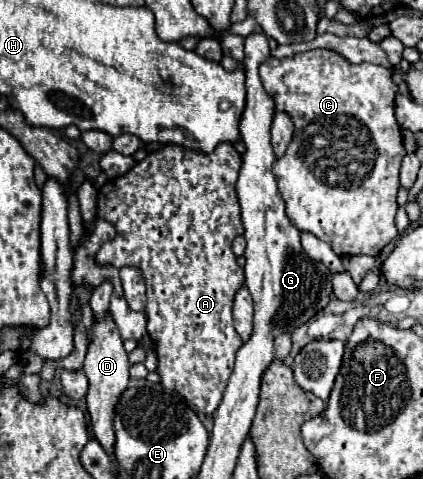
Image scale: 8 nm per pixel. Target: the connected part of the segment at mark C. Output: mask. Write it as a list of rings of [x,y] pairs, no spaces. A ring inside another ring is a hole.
[[[314,49],[290,59],[268,57],[260,65],[260,79],[274,99],[276,111],[288,113],[294,123],[292,143],[272,167],[292,225],[302,233],[312,233],[326,241],[338,257],[378,255],[398,235],[394,225],[398,211],[396,193],[400,189],[398,171],[406,155],[402,131],[394,117],[398,85],[392,81],[392,73],[382,65],[352,65],[338,53]]]

